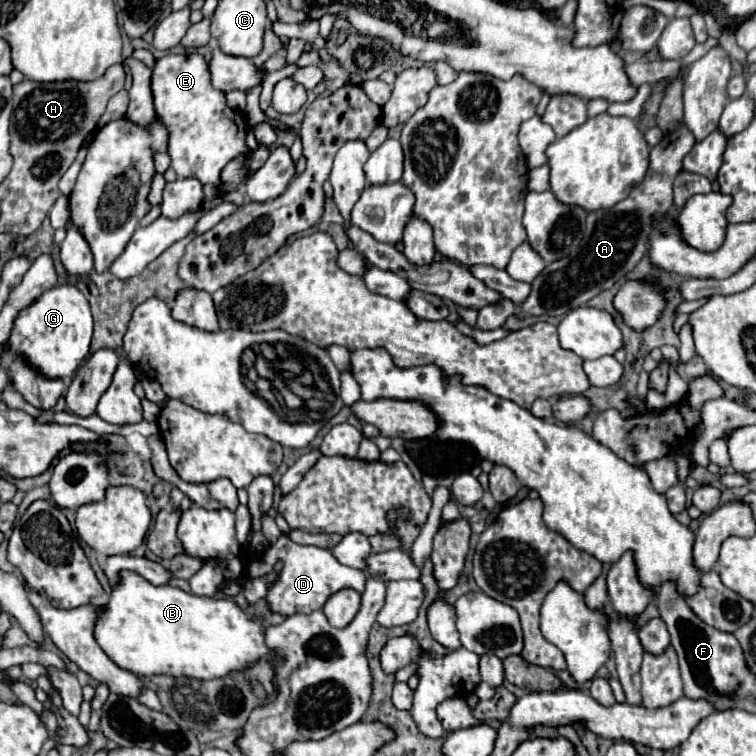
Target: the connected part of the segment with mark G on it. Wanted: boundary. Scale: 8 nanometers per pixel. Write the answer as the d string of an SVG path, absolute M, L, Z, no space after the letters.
M59 285L45 291L33 305L17 315L15 327L9 337L9 353L25 355L31 365L49 379L67 379L73 377L73 373L89 353L91 335L93 319L89 301L77 287Z

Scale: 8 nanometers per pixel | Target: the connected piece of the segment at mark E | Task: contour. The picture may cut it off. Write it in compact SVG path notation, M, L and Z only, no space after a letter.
M199 53L165 55L153 67L151 79L155 113L169 129L169 157L177 177L195 177L203 185L223 185L221 169L239 155L245 155L245 167L251 163L245 135L249 123L245 115L235 113L225 103L225 93L211 85L207 61Z

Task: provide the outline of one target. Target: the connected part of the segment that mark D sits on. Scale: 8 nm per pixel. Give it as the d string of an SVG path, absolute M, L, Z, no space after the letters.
M281 535L275 545L271 545L263 555L259 555L255 561L251 561L249 575L259 577L259 575L271 571L271 567L275 565L277 559L283 561L283 571L281 571L279 581L269 589L267 601L269 601L271 609L281 613L281 615L289 617L289 615L295 615L295 613L311 613L311 611L323 609L325 601L333 593L337 593L341 589L347 589L347 587L351 587L359 593L365 589L367 575L363 571L351 569L351 567L339 563L329 549L297 545L287 535Z

